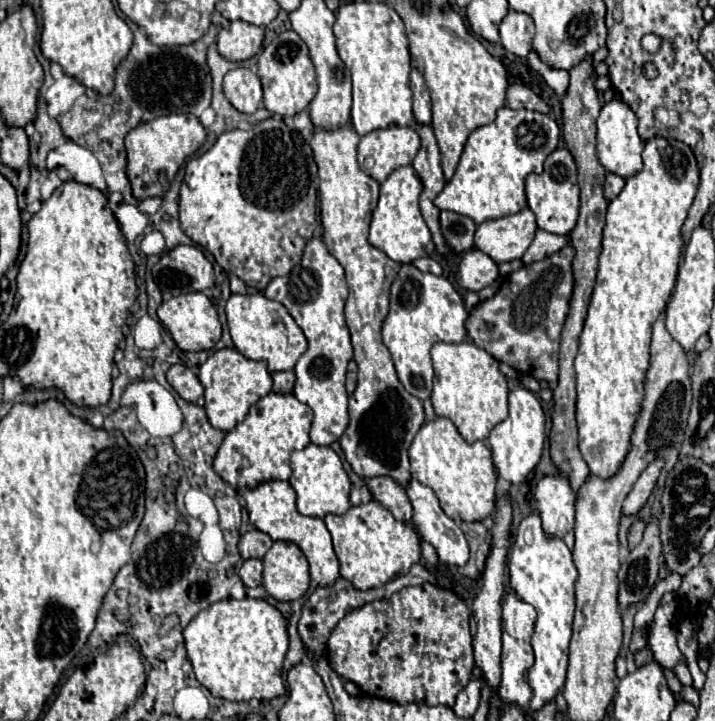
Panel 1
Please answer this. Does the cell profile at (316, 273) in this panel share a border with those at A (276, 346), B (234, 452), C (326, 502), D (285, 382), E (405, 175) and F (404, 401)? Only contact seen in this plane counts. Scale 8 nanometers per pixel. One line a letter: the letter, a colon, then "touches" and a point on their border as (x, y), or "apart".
A: touches (293, 320)
B: touches (312, 414)
C: touches (319, 444)
D: touches (295, 381)
E: apart
F: touches (347, 293)

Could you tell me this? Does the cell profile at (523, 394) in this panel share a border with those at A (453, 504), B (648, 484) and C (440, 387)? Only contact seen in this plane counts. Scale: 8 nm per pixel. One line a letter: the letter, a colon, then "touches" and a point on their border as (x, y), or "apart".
A: touches (492, 458)
B: apart
C: touches (500, 420)

